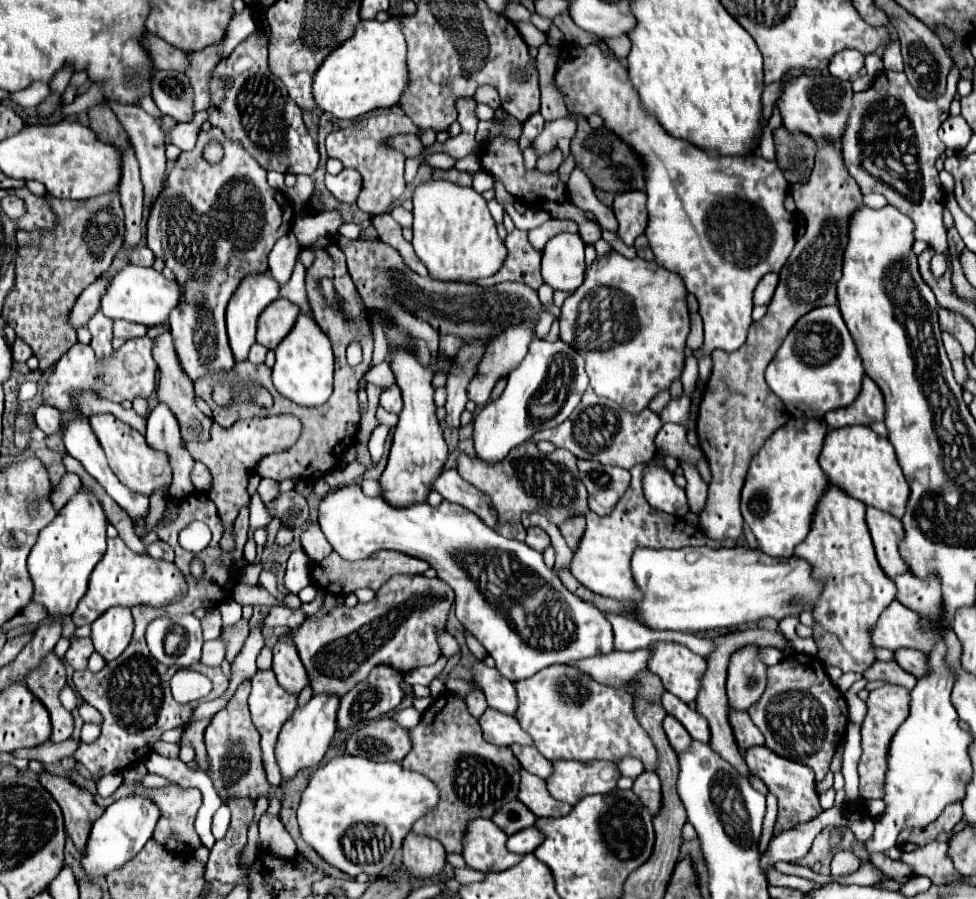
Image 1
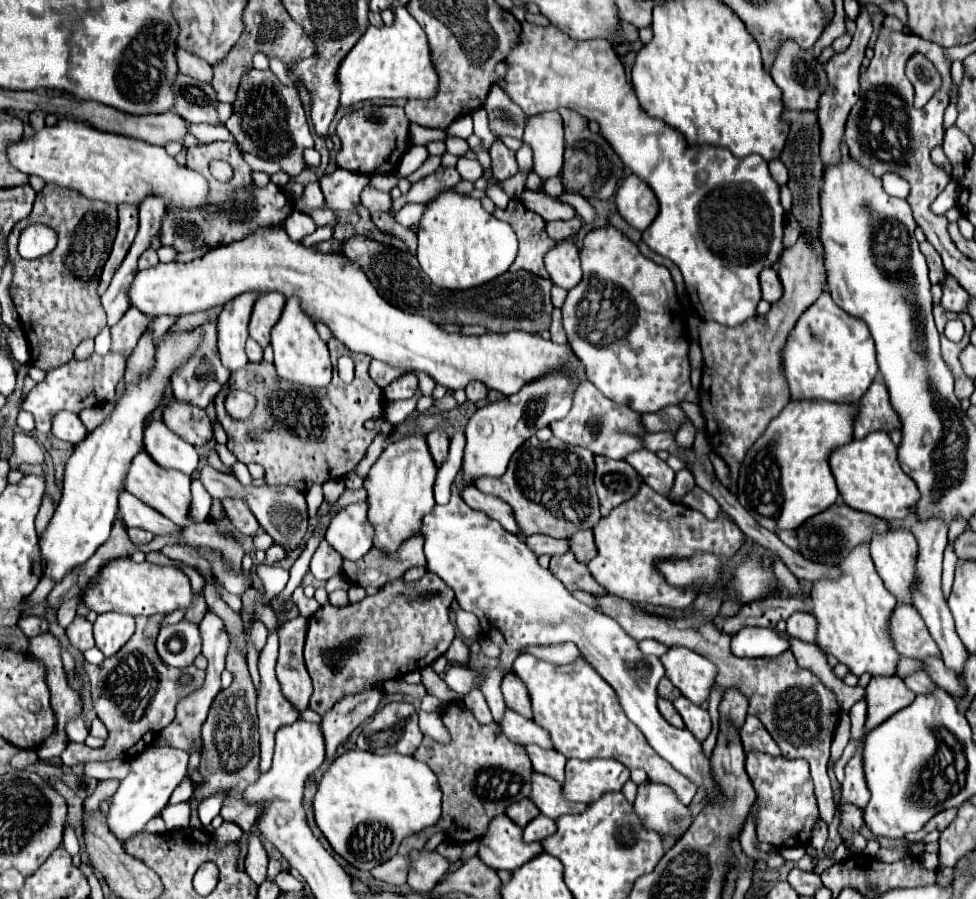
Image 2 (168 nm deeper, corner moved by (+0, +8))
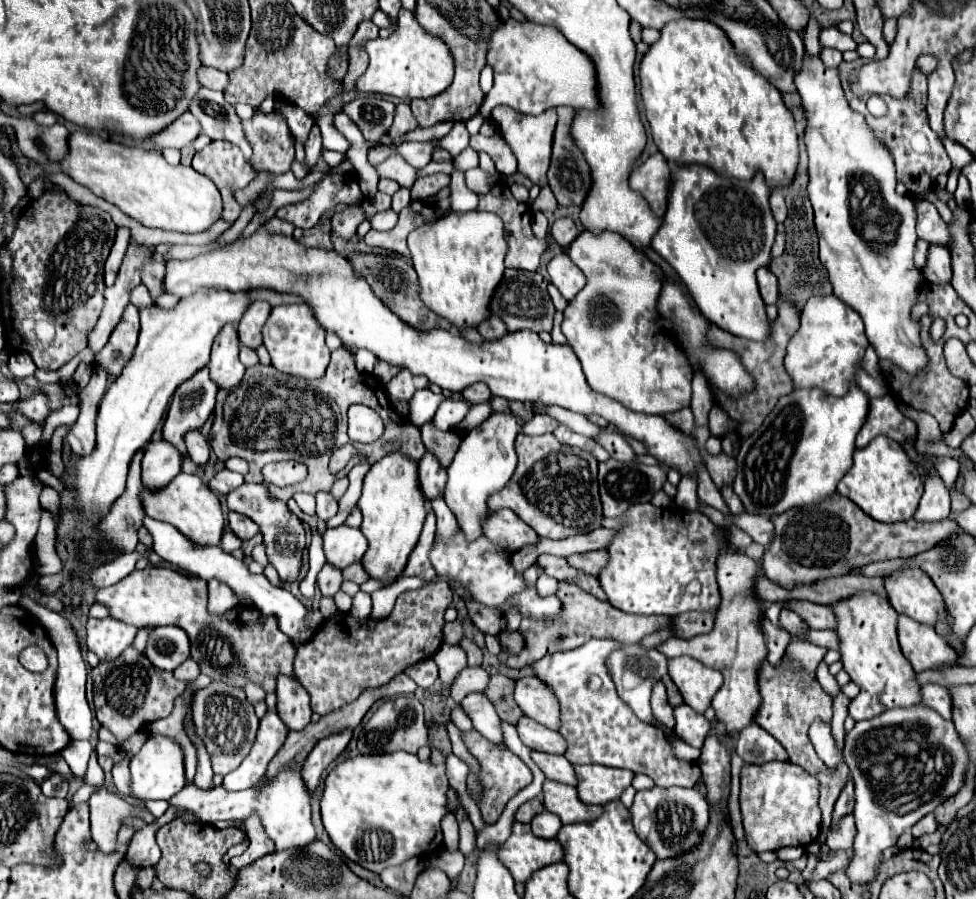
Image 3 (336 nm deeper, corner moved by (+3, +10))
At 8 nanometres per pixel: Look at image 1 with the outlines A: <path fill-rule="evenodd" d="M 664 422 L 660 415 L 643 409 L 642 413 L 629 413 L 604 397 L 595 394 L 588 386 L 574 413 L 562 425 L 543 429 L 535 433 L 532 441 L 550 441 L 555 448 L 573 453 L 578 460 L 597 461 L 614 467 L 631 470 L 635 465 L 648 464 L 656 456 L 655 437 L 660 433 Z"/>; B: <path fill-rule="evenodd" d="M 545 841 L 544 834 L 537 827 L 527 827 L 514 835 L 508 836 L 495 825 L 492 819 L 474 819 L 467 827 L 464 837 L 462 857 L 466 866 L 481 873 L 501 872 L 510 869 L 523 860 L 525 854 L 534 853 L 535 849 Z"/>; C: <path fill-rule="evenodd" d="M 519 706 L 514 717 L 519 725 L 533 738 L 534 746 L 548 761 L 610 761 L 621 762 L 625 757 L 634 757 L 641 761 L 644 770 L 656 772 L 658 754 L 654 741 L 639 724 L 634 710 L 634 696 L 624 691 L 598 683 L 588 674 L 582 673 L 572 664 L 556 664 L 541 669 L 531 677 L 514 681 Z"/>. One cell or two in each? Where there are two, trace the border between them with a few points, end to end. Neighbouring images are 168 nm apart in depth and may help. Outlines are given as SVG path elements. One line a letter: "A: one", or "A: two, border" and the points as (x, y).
A: one
B: two, border (508, 836), (505, 846), (512, 852), (519, 853), (522, 856)
C: one

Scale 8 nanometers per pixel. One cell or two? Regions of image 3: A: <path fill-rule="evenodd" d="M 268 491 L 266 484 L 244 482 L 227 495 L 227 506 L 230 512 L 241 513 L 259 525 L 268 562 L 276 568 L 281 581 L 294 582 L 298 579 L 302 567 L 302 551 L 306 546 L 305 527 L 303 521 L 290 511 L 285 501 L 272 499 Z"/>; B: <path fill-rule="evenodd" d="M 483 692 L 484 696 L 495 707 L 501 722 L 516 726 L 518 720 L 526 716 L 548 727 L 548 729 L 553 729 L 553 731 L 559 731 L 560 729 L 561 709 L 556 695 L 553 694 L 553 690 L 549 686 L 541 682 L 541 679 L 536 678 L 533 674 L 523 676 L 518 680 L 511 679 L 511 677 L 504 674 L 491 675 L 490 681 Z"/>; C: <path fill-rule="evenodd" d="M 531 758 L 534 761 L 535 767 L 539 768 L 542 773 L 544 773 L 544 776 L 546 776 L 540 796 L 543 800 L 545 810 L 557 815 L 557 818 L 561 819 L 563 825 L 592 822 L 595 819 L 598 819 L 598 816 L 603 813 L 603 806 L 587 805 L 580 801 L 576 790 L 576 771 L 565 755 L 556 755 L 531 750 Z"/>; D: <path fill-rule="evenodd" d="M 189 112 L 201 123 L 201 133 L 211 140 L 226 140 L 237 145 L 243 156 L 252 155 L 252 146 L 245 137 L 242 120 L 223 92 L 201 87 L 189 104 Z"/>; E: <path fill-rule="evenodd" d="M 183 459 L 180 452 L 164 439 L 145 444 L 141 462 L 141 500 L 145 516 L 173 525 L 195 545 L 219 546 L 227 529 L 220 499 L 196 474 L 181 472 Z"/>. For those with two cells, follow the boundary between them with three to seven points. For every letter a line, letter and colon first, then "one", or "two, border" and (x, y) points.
A: one
B: two, border (516, 680), (514, 683), (514, 700), (524, 715)
C: two, border (546, 780), (556, 780), (575, 787)
D: one
E: two, border (180, 473), (165, 486), (155, 491), (143, 488)

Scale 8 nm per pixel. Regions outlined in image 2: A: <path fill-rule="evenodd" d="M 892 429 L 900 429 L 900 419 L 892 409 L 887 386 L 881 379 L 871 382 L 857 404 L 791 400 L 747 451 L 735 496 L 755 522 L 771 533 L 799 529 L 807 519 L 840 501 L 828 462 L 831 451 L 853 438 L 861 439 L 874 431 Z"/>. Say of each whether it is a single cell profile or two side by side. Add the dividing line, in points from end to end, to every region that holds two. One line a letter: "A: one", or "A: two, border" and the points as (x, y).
A: two, border (856, 404), (852, 421), (853, 437)

